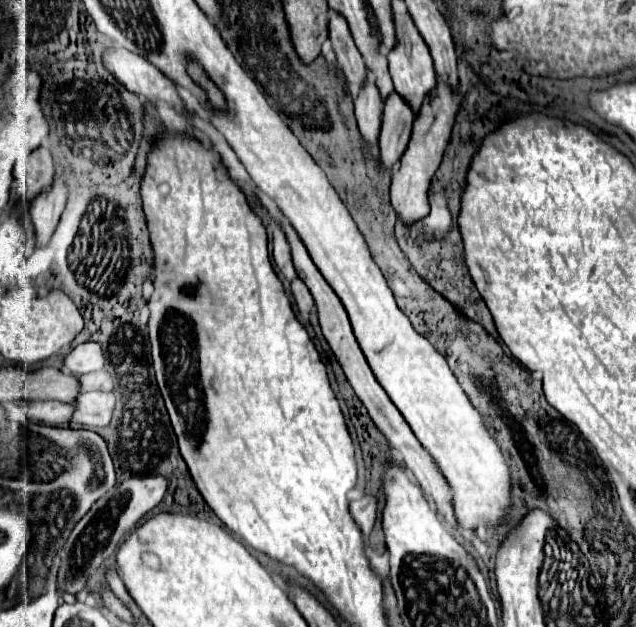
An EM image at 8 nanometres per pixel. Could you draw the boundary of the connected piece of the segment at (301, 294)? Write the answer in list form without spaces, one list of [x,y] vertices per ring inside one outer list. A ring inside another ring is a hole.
[[[296,277],[292,281],[292,293],[294,293],[294,299],[296,299],[296,305],[302,313],[310,313],[310,309],[314,307],[314,299],[308,291],[308,287],[304,285],[304,281],[300,277]]]

